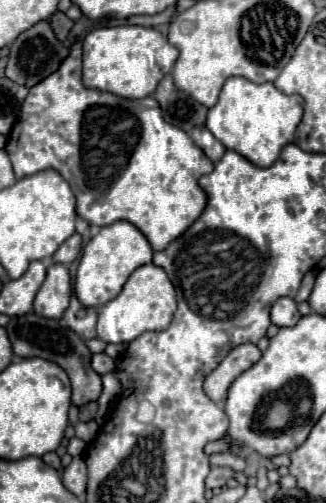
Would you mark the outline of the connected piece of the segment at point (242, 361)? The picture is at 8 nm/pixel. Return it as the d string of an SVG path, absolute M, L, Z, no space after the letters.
M241 344L233 348L227 354L227 358L205 378L205 384L203 384L205 394L213 402L223 404L227 400L227 392L233 380L245 370L249 370L255 362L259 362L259 358L261 358L261 350L255 344Z

